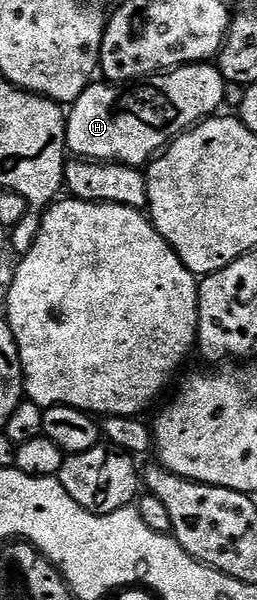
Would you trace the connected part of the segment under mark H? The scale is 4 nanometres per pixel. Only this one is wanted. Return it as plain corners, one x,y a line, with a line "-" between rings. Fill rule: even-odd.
194,62
192,66
153,74
138,84
128,85
124,94
119,94
118,85
95,80
69,106
68,151
79,160
146,167
178,134
184,134
205,118
218,115
222,111
219,109
224,109
228,85
218,65
211,62

